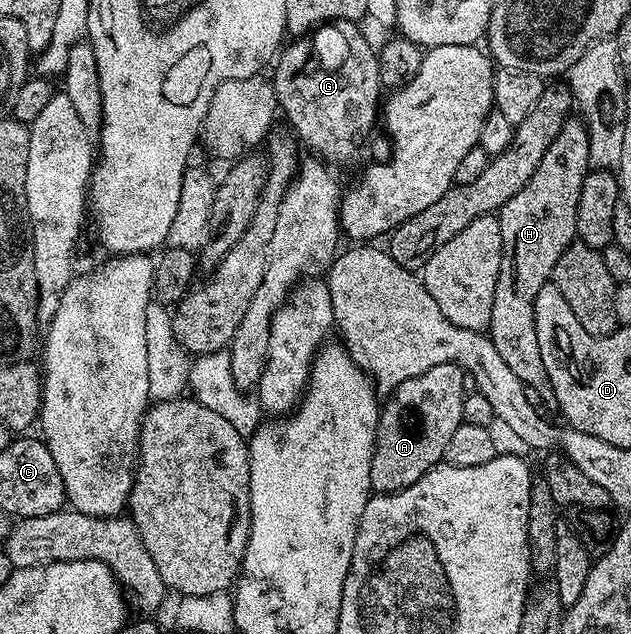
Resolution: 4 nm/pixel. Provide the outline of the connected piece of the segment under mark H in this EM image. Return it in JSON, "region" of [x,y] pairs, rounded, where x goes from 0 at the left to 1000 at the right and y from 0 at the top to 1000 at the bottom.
{"region":[[[902,188],[884,219],[872,226],[872,238],[859,244],[853,270],[840,276],[840,289],[834,289],[808,320],[797,323],[789,338],[799,394],[789,453],[783,453],[783,491],[772,524],[789,560],[796,560],[808,585],[821,591],[826,609],[845,621],[856,620],[857,634],[880,634],[881,625],[872,585],[865,573],[859,573],[859,547],[853,547],[846,484],[856,454],[873,445],[884,409],[891,409],[900,388],[914,379],[913,328],[926,279],[935,270],[935,251],[935,219],[926,191]]]}

